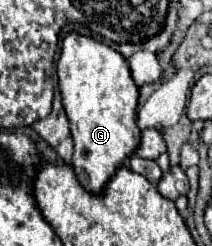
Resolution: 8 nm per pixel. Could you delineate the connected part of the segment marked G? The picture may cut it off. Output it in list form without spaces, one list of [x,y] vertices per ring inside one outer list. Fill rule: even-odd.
[[[69,31],[63,39],[57,77],[75,141],[73,167],[79,183],[87,191],[99,193],[117,167],[121,167],[123,161],[137,149],[141,135],[135,119],[139,87],[131,77],[127,59],[119,51],[91,35],[75,31]]]

